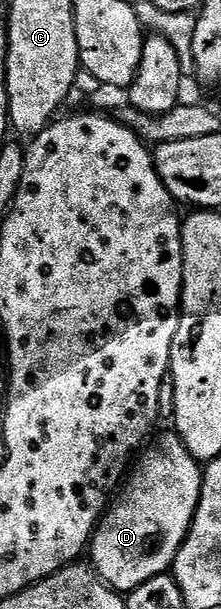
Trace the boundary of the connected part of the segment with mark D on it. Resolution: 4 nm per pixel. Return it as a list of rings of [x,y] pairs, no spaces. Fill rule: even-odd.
[[[169,433],[160,435],[158,439],[155,437],[154,447],[150,451],[147,449],[137,459],[138,471],[129,475],[130,483],[128,478],[120,493],[113,499],[112,505],[102,515],[94,537],[90,539],[88,558],[90,554],[92,568],[113,590],[129,592],[144,584],[144,580],[152,580],[152,576],[167,573],[173,567],[174,557],[178,555],[178,549],[190,531],[202,491],[203,467],[190,455],[188,448],[184,448],[178,433]]]

